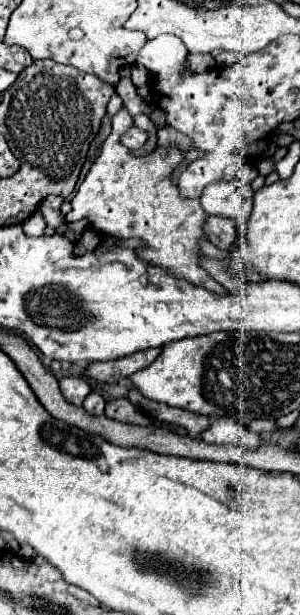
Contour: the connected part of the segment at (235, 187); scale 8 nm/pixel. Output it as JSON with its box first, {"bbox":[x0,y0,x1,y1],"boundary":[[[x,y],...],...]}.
{"bbox":[199,177,253,221],"boundary":[[[235,177],[235,181],[215,181],[203,189],[199,201],[209,215],[229,217],[233,221],[247,221],[253,207],[253,179]]]}

